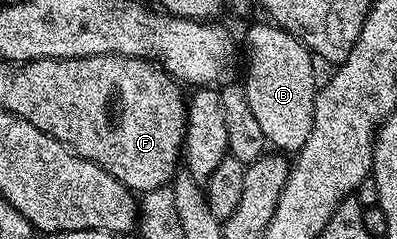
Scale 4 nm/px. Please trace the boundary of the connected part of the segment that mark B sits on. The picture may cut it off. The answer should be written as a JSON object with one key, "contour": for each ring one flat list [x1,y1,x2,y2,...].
{"contour":[[256,23,246,33,244,57,248,59,248,71,244,86,247,99,254,119,261,125,265,140,279,152,297,153,313,130,318,88,315,60,300,38,274,23,266,23]]}

